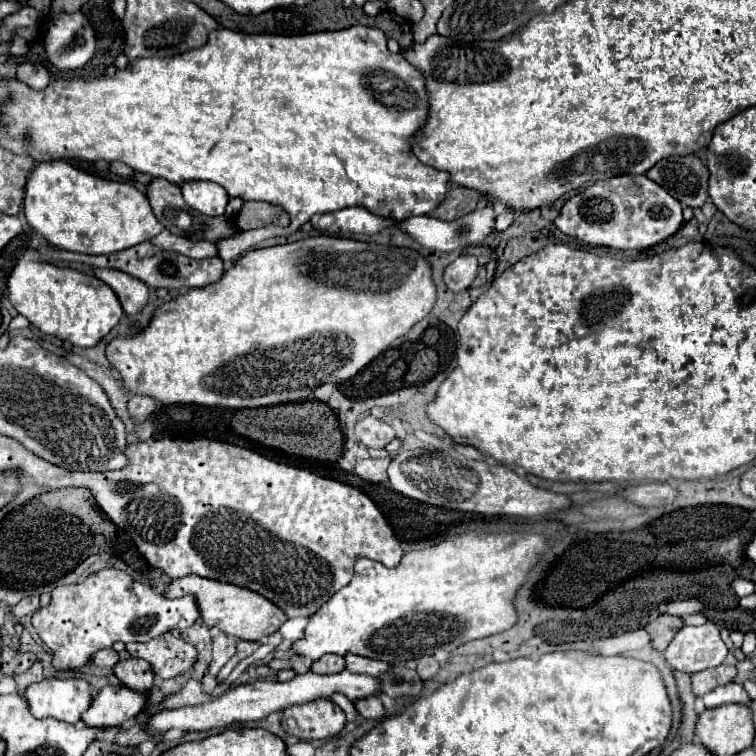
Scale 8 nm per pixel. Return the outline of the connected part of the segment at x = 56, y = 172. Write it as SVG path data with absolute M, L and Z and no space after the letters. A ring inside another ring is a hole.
M66 161L52 165L38 163L26 181L24 193L28 225L58 249L86 255L116 253L150 241L162 229L150 209L148 197L134 185L84 173Z

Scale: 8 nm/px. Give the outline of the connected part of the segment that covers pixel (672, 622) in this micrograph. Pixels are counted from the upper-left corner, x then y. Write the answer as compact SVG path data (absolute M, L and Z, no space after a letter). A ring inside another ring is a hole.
M660 615L654 621L650 621L644 629L650 635L650 645L658 651L664 651L672 637L676 635L676 629L682 627L680 617L670 617L670 615Z

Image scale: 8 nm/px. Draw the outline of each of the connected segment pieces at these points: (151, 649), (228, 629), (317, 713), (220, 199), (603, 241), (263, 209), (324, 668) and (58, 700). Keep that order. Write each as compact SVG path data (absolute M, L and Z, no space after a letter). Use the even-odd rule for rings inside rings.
M170 633L148 643L128 643L126 649L132 657L148 661L160 679L184 675L198 661L198 649L182 637L174 637Z
M192 575L192 577L170 581L168 589L164 591L164 597L170 597L170 599L184 597L184 595L192 595L196 599L204 625L218 627L226 635L238 637L244 641L262 641L266 635L278 631L278 627L286 621L284 613L280 613L276 605L272 605L270 601L264 601L258 593L252 593L250 589L240 589L238 585L228 585L228 583Z
M330 699L292 705L284 711L282 727L300 739L326 739L342 731L344 711Z
M192 181L182 185L182 195L186 203L204 215L222 215L228 203L228 193L224 187L208 181Z
M618 175L596 181L568 199L554 223L562 233L582 243L614 249L648 249L682 227L682 205L646 175Z
M248 201L248 203L244 203L242 209L240 209L236 225L238 225L242 231L258 229L258 227L266 227L266 225L286 227L286 225L290 225L290 217L288 217L288 213L286 213L284 209L280 209L278 205L264 203L264 201Z
M324 655L312 663L314 673L340 673L344 669L346 669L346 663L344 663L344 657L340 655Z
M42 679L26 687L26 701L34 717L56 717L76 723L88 709L92 695L86 679Z

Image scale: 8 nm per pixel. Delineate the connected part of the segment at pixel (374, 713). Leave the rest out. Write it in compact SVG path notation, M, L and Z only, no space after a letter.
M364 697L364 699L358 699L354 705L364 719L382 719L386 713L380 697Z

